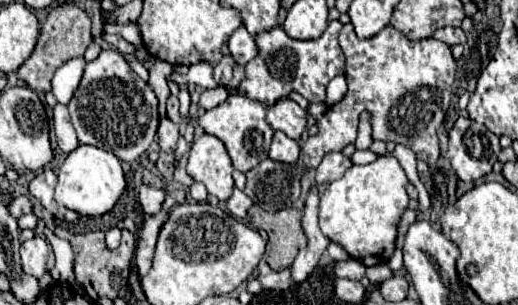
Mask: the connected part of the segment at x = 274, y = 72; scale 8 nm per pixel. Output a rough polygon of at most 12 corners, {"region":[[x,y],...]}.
{"region":[[329,22],[315,40],[293,40],[279,26],[257,34],[261,54],[239,88],[263,104],[293,90],[323,102],[345,70]]}

